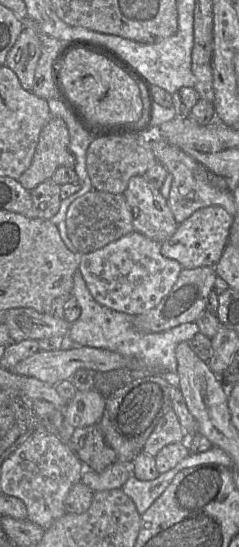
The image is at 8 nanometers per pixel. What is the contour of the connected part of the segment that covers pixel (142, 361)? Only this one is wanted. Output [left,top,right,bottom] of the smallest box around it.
[68,269,199,389]

